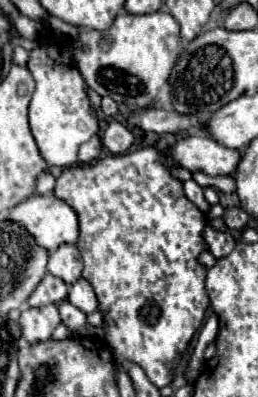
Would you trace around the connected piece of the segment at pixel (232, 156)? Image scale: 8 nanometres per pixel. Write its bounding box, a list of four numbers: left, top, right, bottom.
[168,134,240,176]

